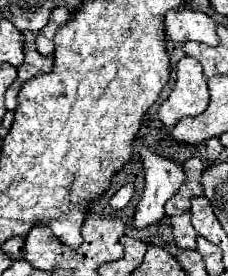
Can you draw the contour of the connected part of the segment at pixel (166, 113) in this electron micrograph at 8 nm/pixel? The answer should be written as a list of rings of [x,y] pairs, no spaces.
[[[183,57],[177,65],[177,83],[171,95],[161,103],[157,115],[165,127],[173,127],[183,117],[197,117],[209,105],[207,81],[201,63],[193,57]]]

